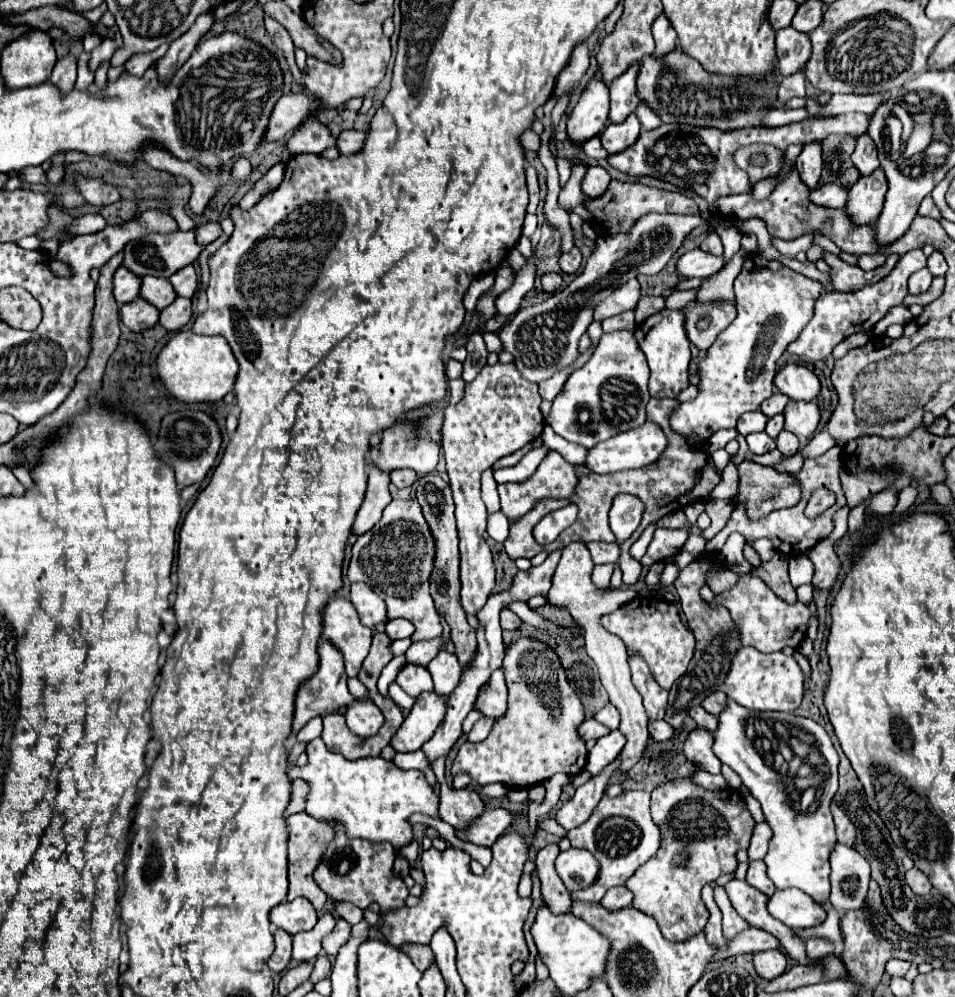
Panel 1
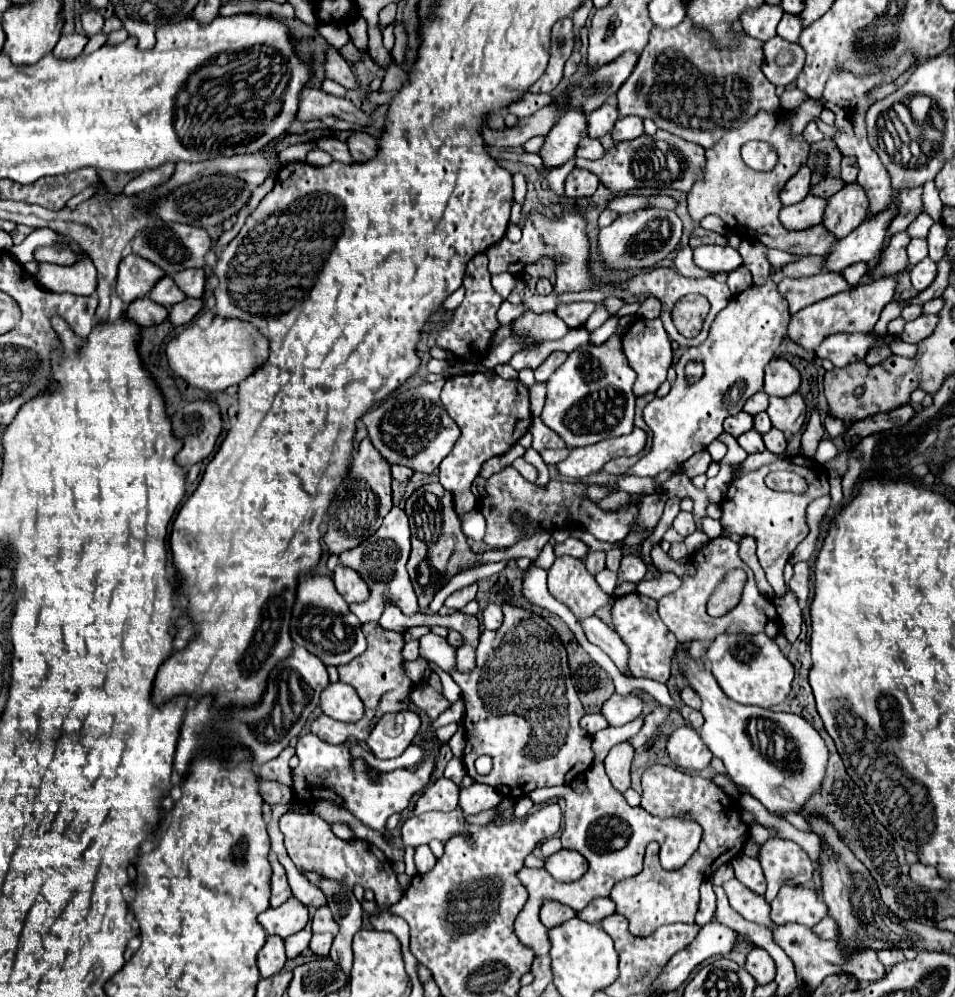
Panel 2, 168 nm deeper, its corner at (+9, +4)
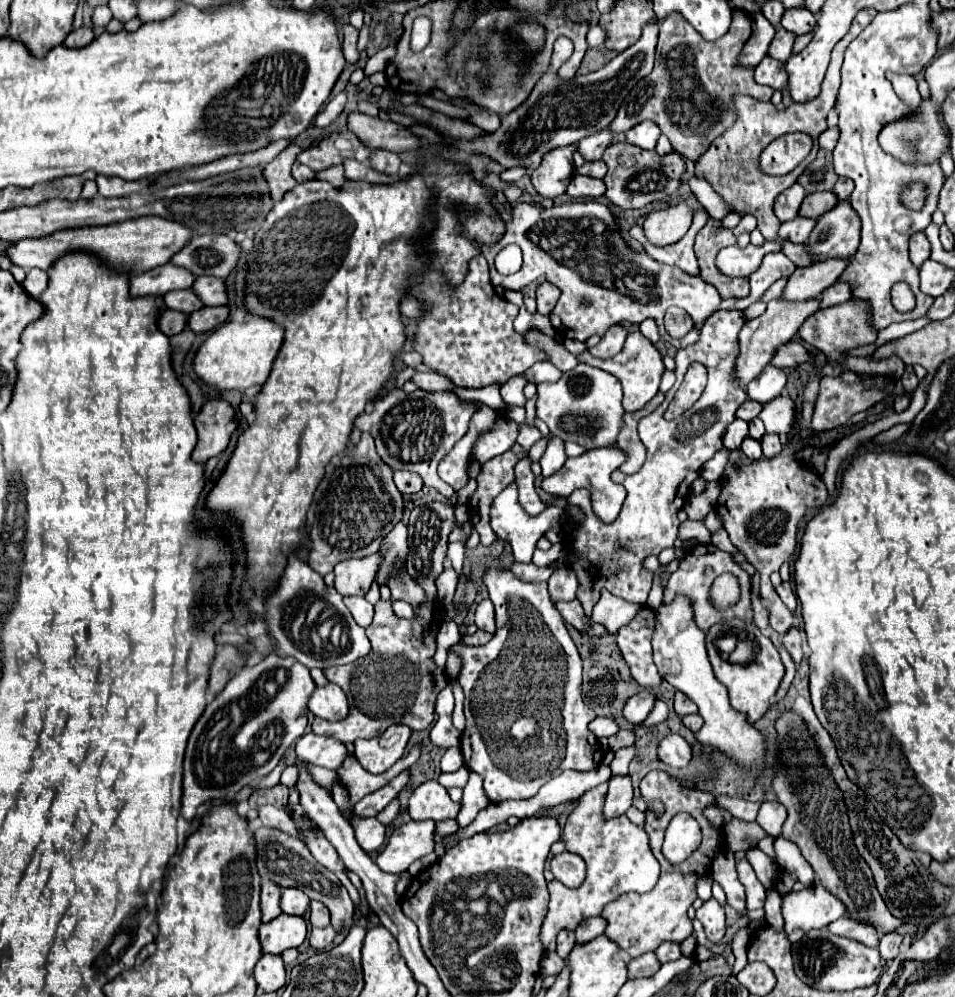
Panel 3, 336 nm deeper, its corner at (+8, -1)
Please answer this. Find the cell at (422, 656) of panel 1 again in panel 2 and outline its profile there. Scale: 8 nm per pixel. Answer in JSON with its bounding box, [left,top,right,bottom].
[420,605,594,799]

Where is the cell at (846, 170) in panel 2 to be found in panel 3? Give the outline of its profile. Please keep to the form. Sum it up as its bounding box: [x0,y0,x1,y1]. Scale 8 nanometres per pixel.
[833,178,853,202]

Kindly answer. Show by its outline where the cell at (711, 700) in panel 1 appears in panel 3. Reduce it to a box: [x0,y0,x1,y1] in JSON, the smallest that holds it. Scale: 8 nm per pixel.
[675,692,697,716]

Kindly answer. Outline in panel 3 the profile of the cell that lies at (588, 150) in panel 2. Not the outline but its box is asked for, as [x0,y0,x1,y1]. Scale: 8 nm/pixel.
[575,160,607,178]

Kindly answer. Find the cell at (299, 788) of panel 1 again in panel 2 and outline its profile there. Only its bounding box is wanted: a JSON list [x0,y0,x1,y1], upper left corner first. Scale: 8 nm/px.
[260,781,294,807]

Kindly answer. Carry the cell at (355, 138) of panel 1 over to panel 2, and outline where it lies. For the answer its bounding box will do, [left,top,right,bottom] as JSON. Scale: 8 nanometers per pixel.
[346,131,376,161]

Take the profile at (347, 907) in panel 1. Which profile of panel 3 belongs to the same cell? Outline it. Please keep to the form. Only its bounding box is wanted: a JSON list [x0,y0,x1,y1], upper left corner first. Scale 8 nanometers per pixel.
[281,888,309,916]

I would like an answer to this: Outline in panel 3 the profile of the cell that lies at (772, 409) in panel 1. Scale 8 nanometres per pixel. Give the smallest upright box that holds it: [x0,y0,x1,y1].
[737,400,761,422]

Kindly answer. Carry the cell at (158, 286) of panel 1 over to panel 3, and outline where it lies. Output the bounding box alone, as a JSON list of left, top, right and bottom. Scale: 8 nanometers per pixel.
[163,290,205,314]

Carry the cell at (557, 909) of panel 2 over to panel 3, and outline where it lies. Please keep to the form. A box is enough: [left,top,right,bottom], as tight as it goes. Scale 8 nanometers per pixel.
[557,930,575,960]

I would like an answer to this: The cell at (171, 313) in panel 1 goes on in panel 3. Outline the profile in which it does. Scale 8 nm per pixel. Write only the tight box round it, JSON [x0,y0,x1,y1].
[189,306,229,334]

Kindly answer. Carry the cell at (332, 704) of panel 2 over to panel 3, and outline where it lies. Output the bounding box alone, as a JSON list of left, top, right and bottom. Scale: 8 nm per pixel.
[307,684,349,720]

